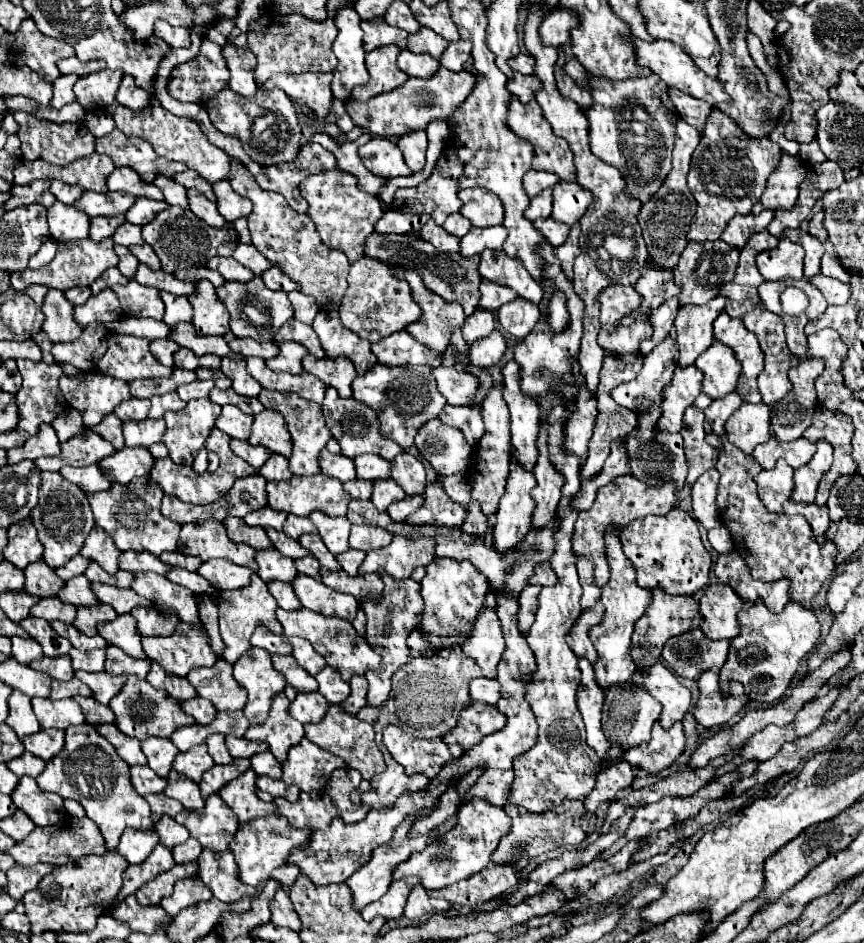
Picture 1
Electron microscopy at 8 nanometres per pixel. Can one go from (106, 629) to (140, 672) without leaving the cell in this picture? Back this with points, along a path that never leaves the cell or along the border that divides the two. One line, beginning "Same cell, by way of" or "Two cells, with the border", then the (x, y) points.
Two cells, with the border (110, 645), (115, 645), (119, 648), (122, 648), (127, 654), (130, 654), (133, 658), (145, 659), (146, 657)

